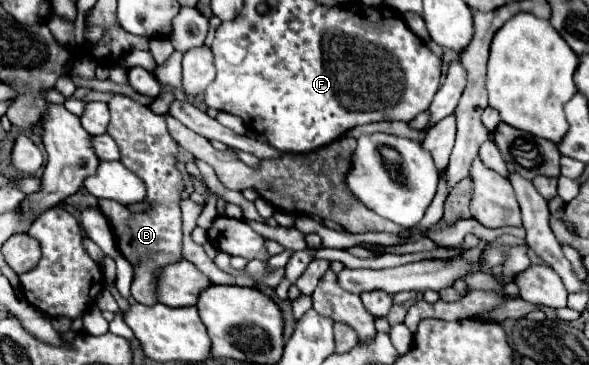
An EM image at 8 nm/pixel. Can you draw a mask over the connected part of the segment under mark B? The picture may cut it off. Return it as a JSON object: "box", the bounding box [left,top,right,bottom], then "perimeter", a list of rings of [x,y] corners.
{"box":[98,94,184,306],"perimeter":[[[122,94],[112,96],[108,106],[112,114],[108,134],[116,140],[124,166],[144,180],[146,192],[148,192],[146,202],[150,202],[152,208],[144,214],[132,214],[124,204],[118,204],[114,200],[98,200],[98,206],[112,224],[116,248],[134,266],[134,282],[132,282],[134,300],[146,306],[152,306],[158,302],[156,298],[158,270],[182,258],[180,256],[182,218],[180,218],[178,202],[180,202],[180,192],[184,190],[184,184],[182,184],[182,174],[176,168],[178,144],[170,138],[164,116],[154,116],[150,108],[136,104],[134,100]]]}

